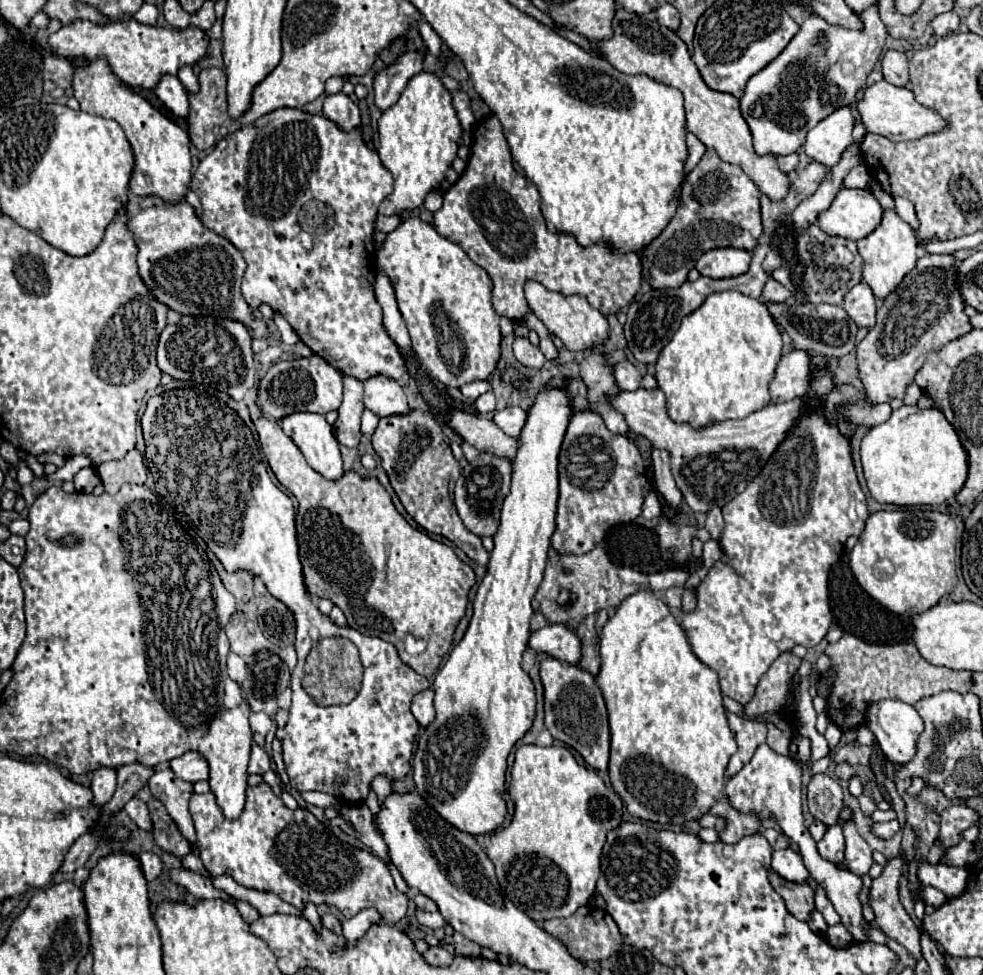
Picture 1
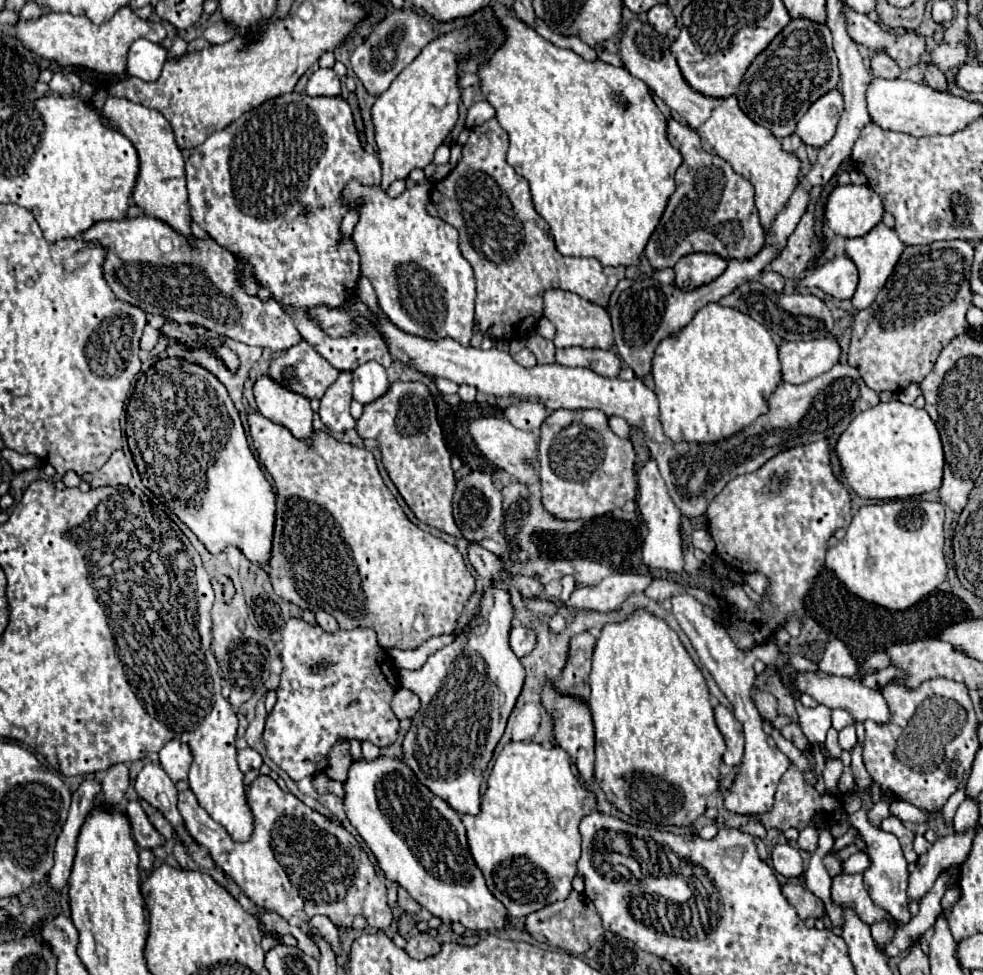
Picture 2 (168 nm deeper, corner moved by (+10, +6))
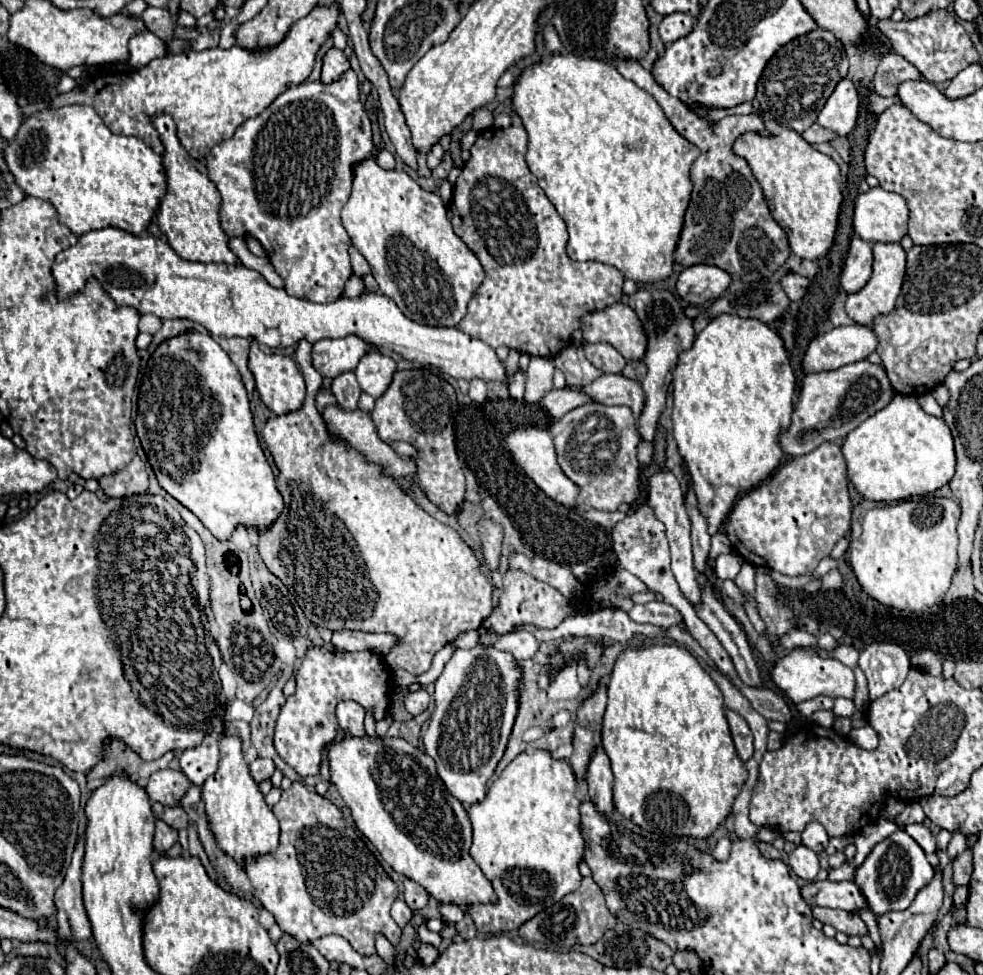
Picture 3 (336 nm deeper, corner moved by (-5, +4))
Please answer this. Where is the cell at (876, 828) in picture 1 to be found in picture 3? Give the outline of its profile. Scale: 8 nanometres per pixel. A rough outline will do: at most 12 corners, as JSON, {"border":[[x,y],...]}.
{"border":[[907,825],[905,831],[925,853],[935,853],[935,835],[925,825]]}

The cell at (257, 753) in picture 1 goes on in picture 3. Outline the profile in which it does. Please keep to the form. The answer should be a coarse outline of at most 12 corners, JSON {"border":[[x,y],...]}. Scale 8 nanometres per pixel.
{"border":[[261,757],[249,765],[257,783],[273,775],[271,759]]}

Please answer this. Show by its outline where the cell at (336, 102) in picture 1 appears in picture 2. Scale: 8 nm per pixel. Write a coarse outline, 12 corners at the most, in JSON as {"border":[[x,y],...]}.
{"border":[[318,69],[306,83],[306,93],[340,93],[334,69]]}

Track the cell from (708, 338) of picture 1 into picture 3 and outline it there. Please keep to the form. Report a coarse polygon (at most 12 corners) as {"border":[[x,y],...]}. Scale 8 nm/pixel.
{"border":[[717,315],[679,353],[673,435],[715,535],[783,459],[775,329]]}

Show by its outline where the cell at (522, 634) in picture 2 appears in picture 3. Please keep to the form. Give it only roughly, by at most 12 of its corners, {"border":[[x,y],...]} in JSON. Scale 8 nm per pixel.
{"border":[[527,631],[481,635],[479,643],[531,659],[539,641]]}

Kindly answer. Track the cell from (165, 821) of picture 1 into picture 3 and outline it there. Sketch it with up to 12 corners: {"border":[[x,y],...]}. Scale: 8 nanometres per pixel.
{"border":[[153,803],[153,811],[173,829],[187,827],[181,807]]}

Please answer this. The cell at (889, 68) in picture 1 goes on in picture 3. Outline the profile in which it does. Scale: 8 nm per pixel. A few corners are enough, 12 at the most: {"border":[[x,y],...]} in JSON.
{"border":[[887,53],[877,67],[873,89],[893,97],[897,87],[921,73],[899,55]]}

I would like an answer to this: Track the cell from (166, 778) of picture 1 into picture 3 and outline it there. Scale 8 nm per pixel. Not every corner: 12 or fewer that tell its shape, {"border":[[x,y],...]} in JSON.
{"border":[[161,769],[149,777],[151,801],[181,807],[191,783],[181,771]]}

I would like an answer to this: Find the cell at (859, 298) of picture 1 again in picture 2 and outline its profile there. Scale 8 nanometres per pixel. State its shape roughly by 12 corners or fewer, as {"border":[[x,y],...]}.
{"border":[[842,253],[808,272],[797,284],[852,299],[858,271]]}

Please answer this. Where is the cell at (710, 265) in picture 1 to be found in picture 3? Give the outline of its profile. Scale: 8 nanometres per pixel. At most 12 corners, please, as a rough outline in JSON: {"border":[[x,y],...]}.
{"border":[[715,265],[681,271],[677,291],[687,303],[719,297],[731,275]]}

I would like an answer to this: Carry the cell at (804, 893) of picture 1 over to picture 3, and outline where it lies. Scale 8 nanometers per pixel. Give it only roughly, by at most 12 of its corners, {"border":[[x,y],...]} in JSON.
{"border":[[811,907],[813,917],[845,935],[865,935],[859,915]]}

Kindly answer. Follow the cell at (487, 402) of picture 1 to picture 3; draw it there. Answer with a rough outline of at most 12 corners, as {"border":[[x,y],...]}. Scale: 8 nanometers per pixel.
{"border":[[481,379],[469,383],[469,397],[475,403],[487,399],[487,383]]}

